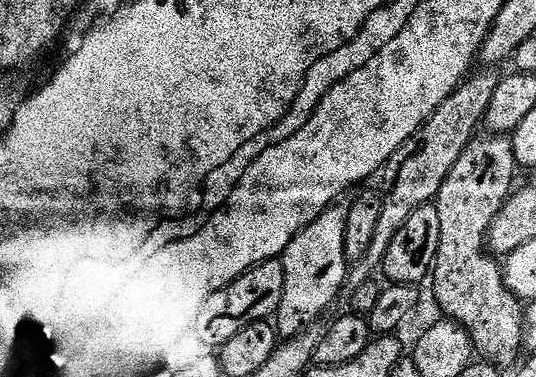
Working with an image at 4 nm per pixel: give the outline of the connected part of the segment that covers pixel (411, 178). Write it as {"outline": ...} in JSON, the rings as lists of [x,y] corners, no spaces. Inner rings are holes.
{"outline":[[[472,72],[463,84],[433,111],[433,115],[420,129],[413,134],[399,150],[391,156],[385,166],[387,173],[387,193],[382,194],[383,206],[381,219],[377,219],[377,231],[373,231],[373,243],[367,248],[365,256],[359,265],[350,270],[349,277],[352,282],[359,283],[372,276],[371,268],[382,266],[383,257],[387,253],[389,243],[397,231],[413,211],[422,205],[432,204],[435,196],[441,191],[441,183],[449,175],[453,163],[465,151],[465,147],[476,136],[475,129],[487,116],[489,103],[493,103],[493,95],[497,91],[500,78],[494,77],[494,72]],[[475,73],[475,74],[474,74]]]}

